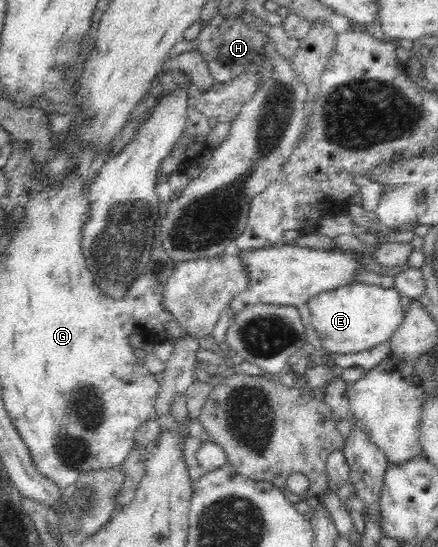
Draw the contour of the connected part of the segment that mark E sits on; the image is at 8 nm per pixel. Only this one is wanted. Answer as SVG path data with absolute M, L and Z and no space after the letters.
M358 282L318 293L309 299L308 306L311 326L321 341L321 348L339 355L359 353L391 339L405 317L395 289Z

